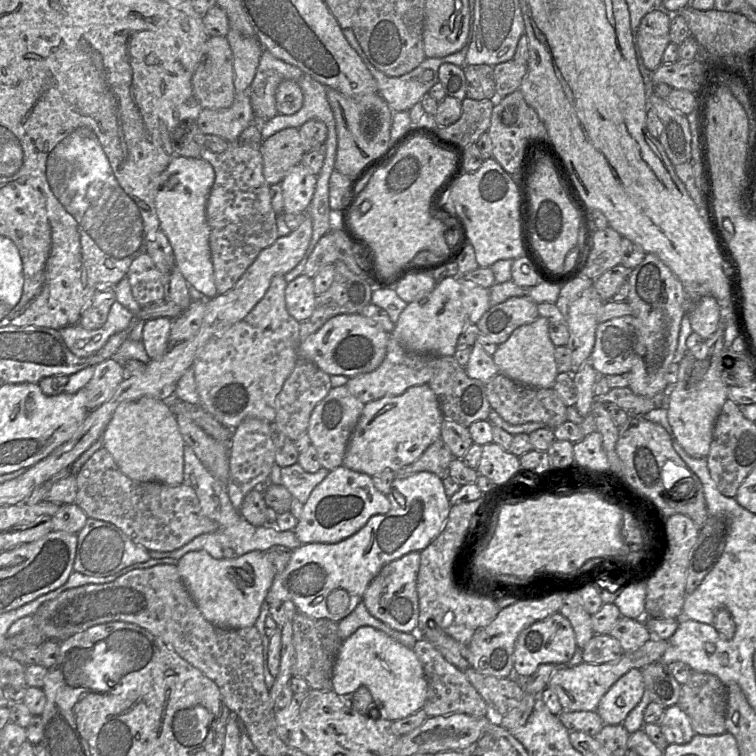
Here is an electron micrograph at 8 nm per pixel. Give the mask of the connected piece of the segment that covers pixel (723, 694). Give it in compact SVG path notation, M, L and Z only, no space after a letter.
M693 671L687 682L681 685L677 705L688 716L695 734L720 735L726 732L726 714L728 704L728 689L717 676L710 673Z

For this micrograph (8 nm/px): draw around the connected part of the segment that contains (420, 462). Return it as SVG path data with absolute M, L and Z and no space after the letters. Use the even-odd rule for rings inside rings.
M442 438L432 443L413 463L397 470L395 479L407 478L418 472L427 471L436 474L442 480L449 477L449 466L455 457Z

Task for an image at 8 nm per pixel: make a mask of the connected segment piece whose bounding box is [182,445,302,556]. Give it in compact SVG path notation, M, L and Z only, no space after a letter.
M184 445L183 449L184 468L182 484L191 487L199 500L202 513L218 524L218 529L211 534L216 535L216 541L220 547L231 548L237 556L252 551L265 552L273 546L285 546L291 550L300 547L302 544L297 539L294 531L278 531L272 525L255 527L248 523L237 511L228 496L227 483L215 479L203 466L191 447Z

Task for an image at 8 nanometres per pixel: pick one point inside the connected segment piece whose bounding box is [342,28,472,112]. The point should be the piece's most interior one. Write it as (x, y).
(401, 93)

